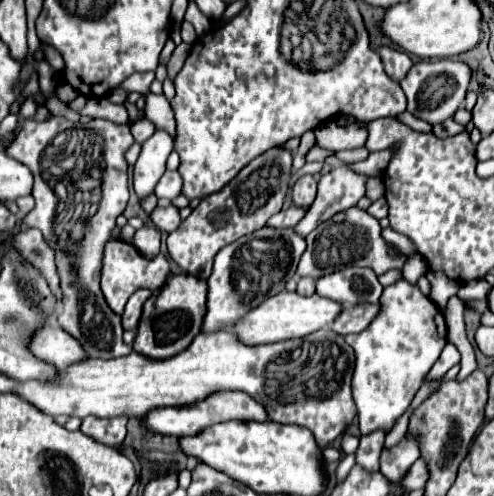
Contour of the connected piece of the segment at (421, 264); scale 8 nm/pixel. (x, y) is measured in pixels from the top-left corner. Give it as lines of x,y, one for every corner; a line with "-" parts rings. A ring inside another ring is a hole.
410,254
410,256
406,256
406,264
404,264
404,268
402,268
402,274
404,274
404,278
408,278
408,282
414,282
414,284
416,284
416,280
418,280
426,270
428,270
428,266
426,266
426,262
424,262
424,258
422,258
420,254

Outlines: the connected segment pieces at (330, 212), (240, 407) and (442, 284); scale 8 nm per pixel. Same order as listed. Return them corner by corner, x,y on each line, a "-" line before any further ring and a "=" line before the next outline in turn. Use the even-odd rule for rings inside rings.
340,166
340,168
326,172
318,182
318,196
314,204
308,208
306,216
296,226
298,234
306,238
310,230
326,222
328,218
332,218
336,212
356,206
356,202
366,192
366,180
368,176
354,172
348,166
=
218,392
212,394
210,398
196,402
194,406
182,406
182,408
162,408
162,410
150,410
142,422
142,426
150,432
158,434
170,434
170,436
194,436
206,430
208,426
220,424
220,422
230,422
230,420
240,420
240,422
266,422
270,420
266,410
252,400
248,394
242,392
=
428,272
426,274
430,278
430,300
434,300
434,304
438,308
446,308
446,302
450,296
458,294
458,284
450,278
444,278
444,274
438,274
438,272

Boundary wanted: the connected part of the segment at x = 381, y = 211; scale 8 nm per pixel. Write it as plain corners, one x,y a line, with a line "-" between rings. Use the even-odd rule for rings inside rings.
382,196
382,198
378,198
376,202
372,202
372,206
370,206
366,212
372,214
374,218
378,218
378,220
386,218
386,216
388,216
388,202
386,202
386,198

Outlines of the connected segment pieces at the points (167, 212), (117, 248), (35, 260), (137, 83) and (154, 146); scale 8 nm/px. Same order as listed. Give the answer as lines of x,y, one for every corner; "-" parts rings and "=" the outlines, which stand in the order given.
174,206
156,208
156,210
150,214
150,218
152,218
152,222
154,222
160,230
166,230
166,232
172,232
172,230
176,230
176,228
182,224
180,212
178,212
178,208
174,208
=
110,240
106,244
106,250
104,250
104,266
102,266
100,286
102,286
102,292
106,296
108,306
116,314
122,314
124,306
126,306
126,302
132,296
134,290
138,290
138,288
158,290
166,282
166,274
168,272
170,272
168,260
162,254
158,254
152,260
148,260
148,258
142,258
142,254
138,254
138,250
134,250
132,244
122,242
122,240
=
26,230
26,232
18,232
14,238
14,246
22,252
22,256
34,264
36,268
42,270
42,274
46,276
52,292
60,298
60,288
58,288
58,274
56,274
56,266
54,266
54,250
46,244
46,240
42,238
40,230
=
144,72
144,74
132,74
130,78
126,78
120,88
126,90
126,92
142,92
142,94
148,94
150,92
150,84
154,82
155,72
=
156,130
156,134
142,144
142,154
134,164
134,192
138,200
154,194
158,178
166,172
166,160
172,148
174,142
164,130

